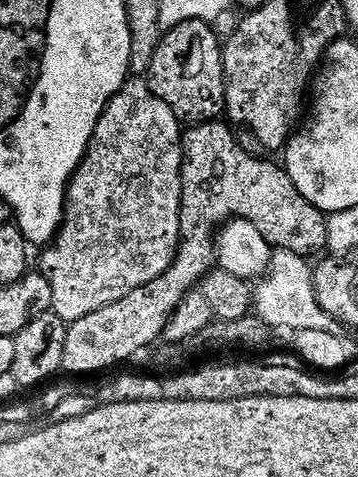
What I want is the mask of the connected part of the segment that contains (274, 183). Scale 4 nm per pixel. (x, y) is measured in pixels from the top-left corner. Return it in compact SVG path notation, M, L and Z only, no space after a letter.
M209 121L189 126L183 132L184 172L180 175L184 182L182 201L180 202L180 247L176 250L176 259L172 267L154 281L134 289L122 301L106 305L78 321L74 321L66 333L66 345L62 348L63 370L72 375L92 375L95 371L104 371L107 367L116 367L127 359L144 351L156 338L165 334L172 315L182 305L182 301L191 291L197 290L204 279L217 266L217 236L225 224L234 219L245 219L253 224L272 249L289 251L305 257L312 257L315 251L327 248L326 225L328 215L319 211L294 185L287 171L279 162L270 163L267 158L255 159L238 145L236 131L227 122Z

